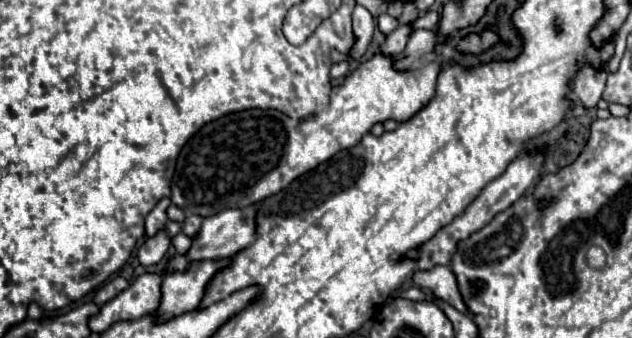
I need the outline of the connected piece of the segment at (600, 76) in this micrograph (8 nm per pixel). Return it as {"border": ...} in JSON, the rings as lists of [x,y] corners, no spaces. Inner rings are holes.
{"border":[[[583,66],[573,80],[573,96],[577,98],[577,102],[585,108],[597,106],[605,88],[605,78],[607,78],[605,68],[595,70],[591,66]]]}

